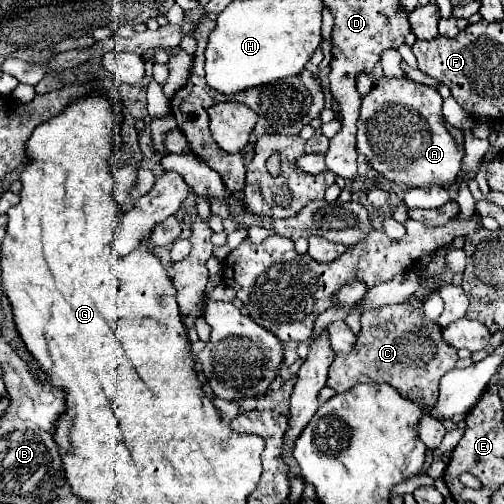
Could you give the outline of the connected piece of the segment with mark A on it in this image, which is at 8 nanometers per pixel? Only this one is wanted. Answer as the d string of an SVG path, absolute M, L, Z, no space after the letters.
M379 79L371 93L363 97L361 101L361 113L357 119L357 151L361 151L367 159L367 163L381 173L385 179L395 181L405 187L425 187L425 185L439 185L439 187L451 187L461 171L463 163L463 151L457 149L453 137L443 125L443 113L441 113L443 99L441 95L427 85L407 81L407 79Z

